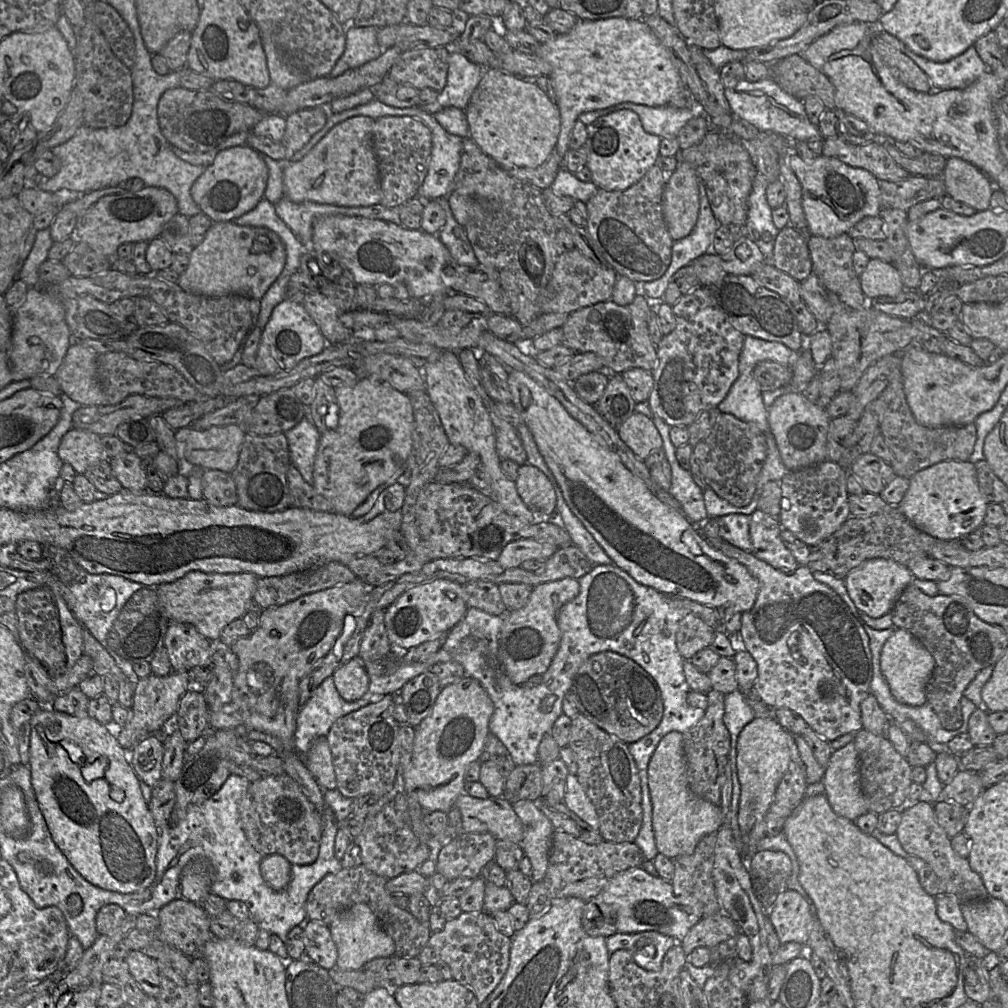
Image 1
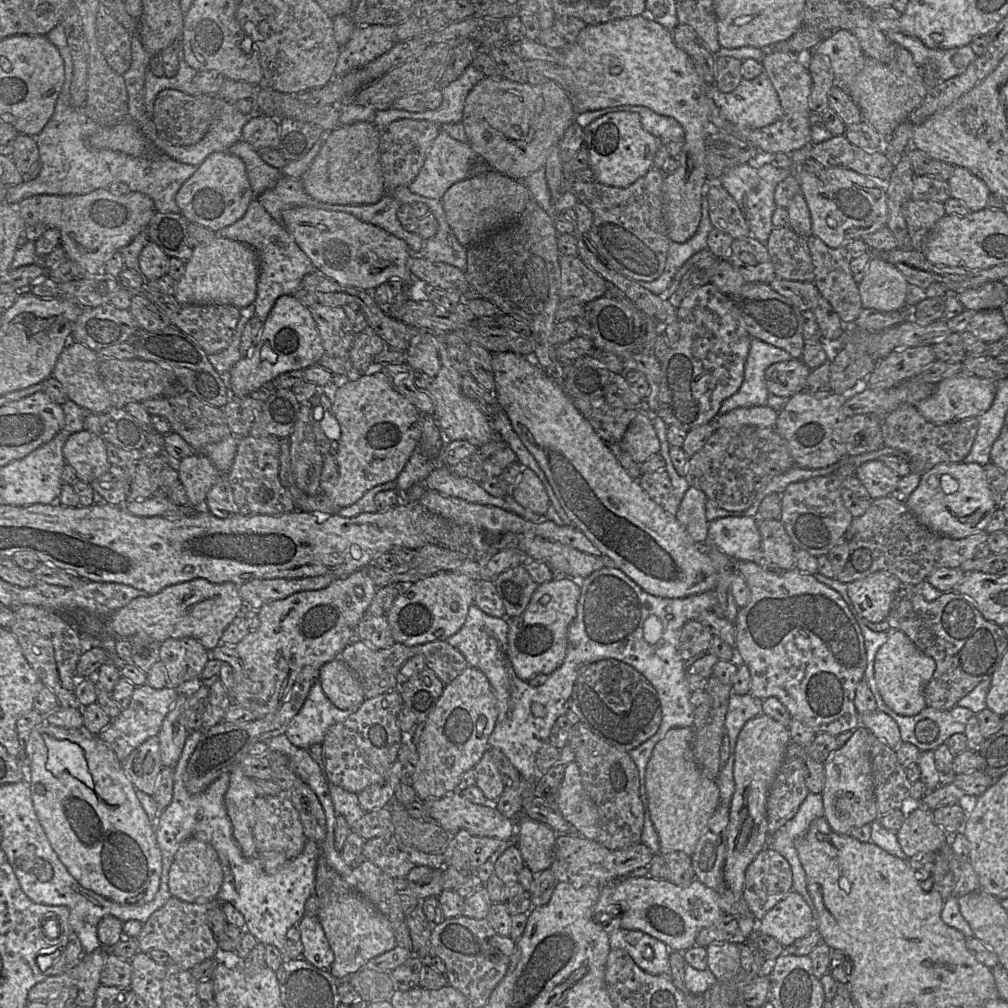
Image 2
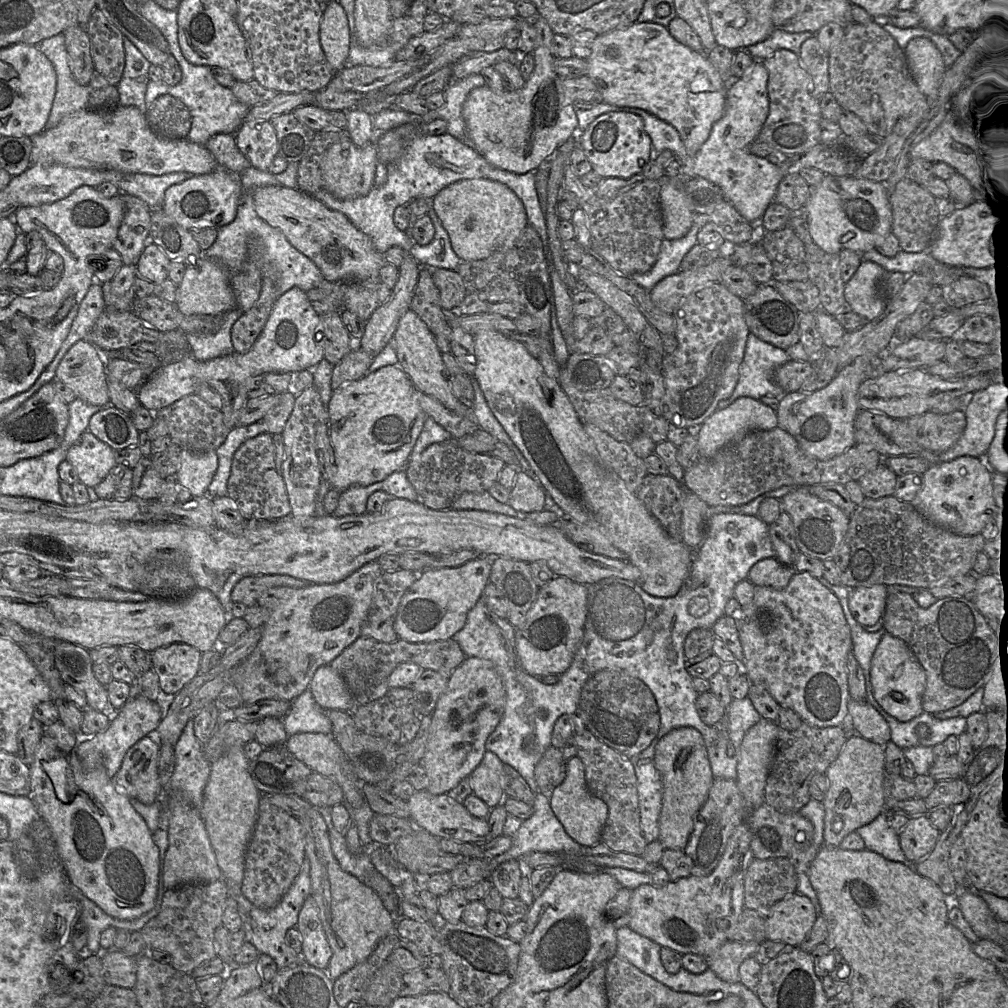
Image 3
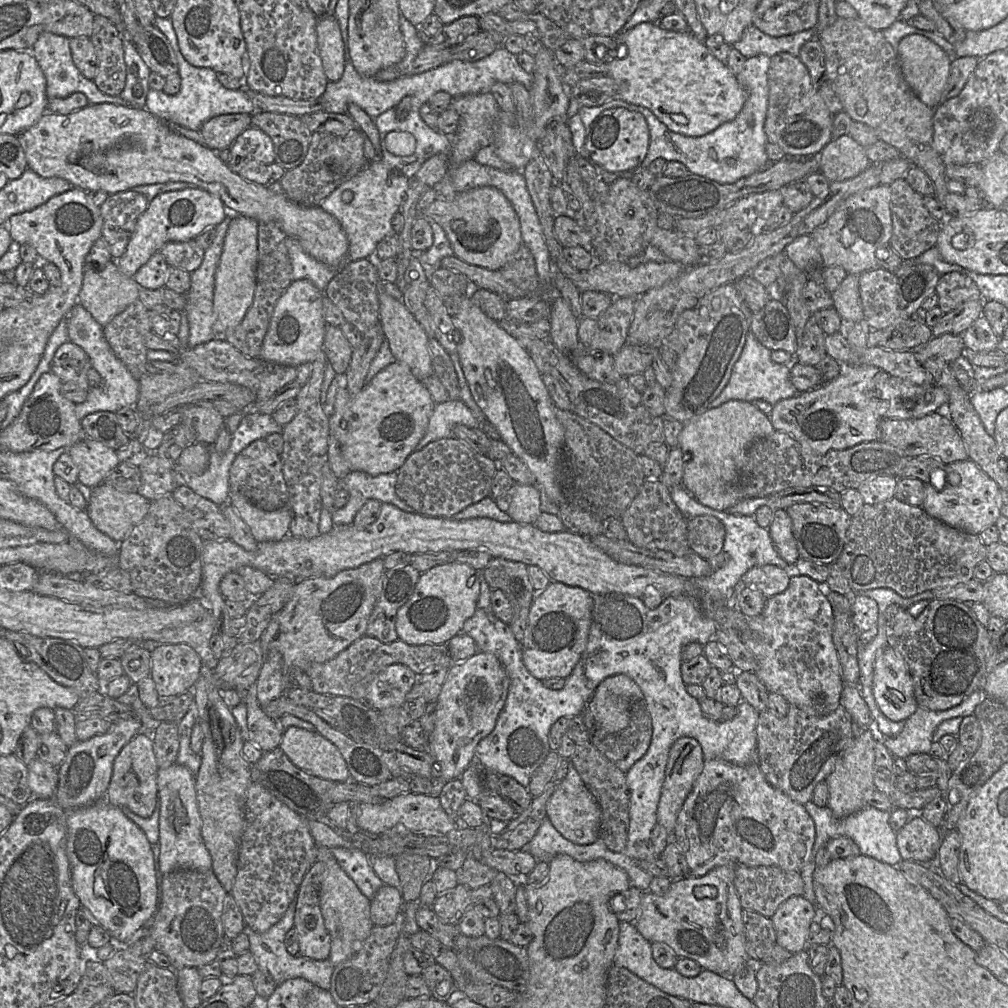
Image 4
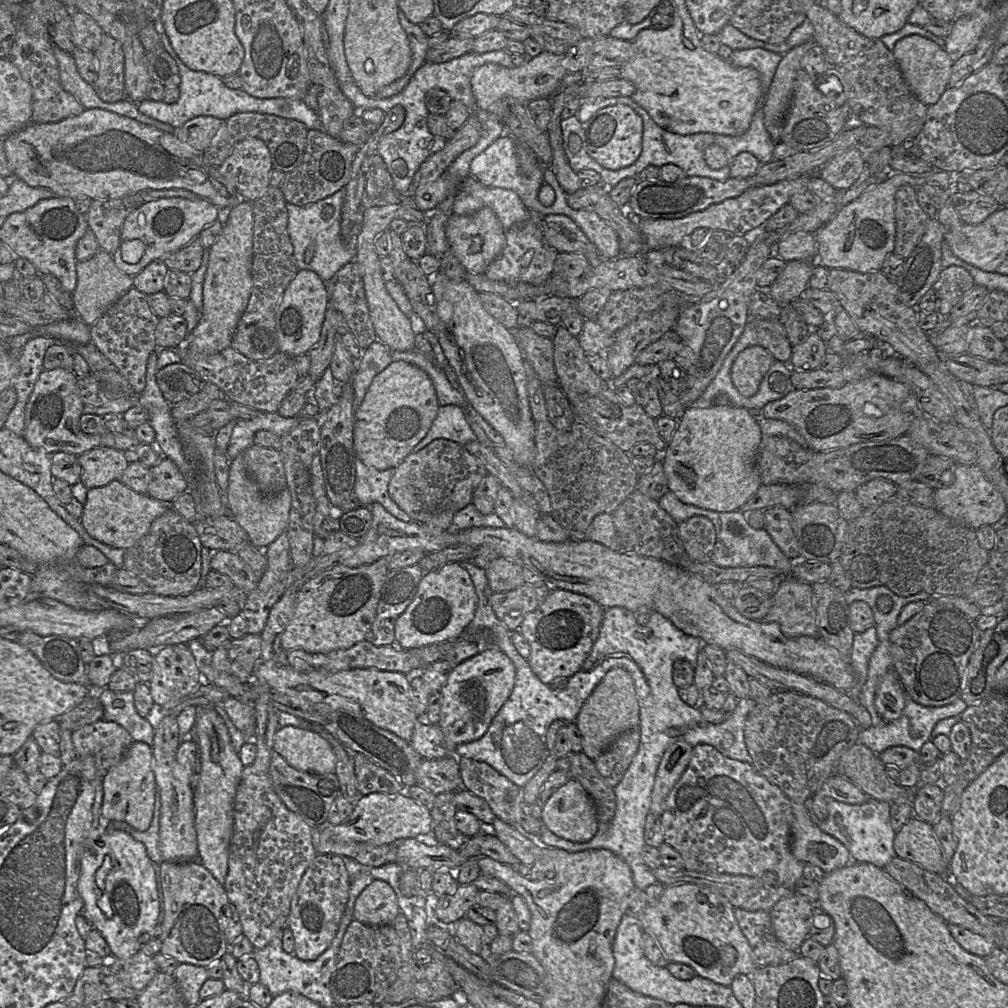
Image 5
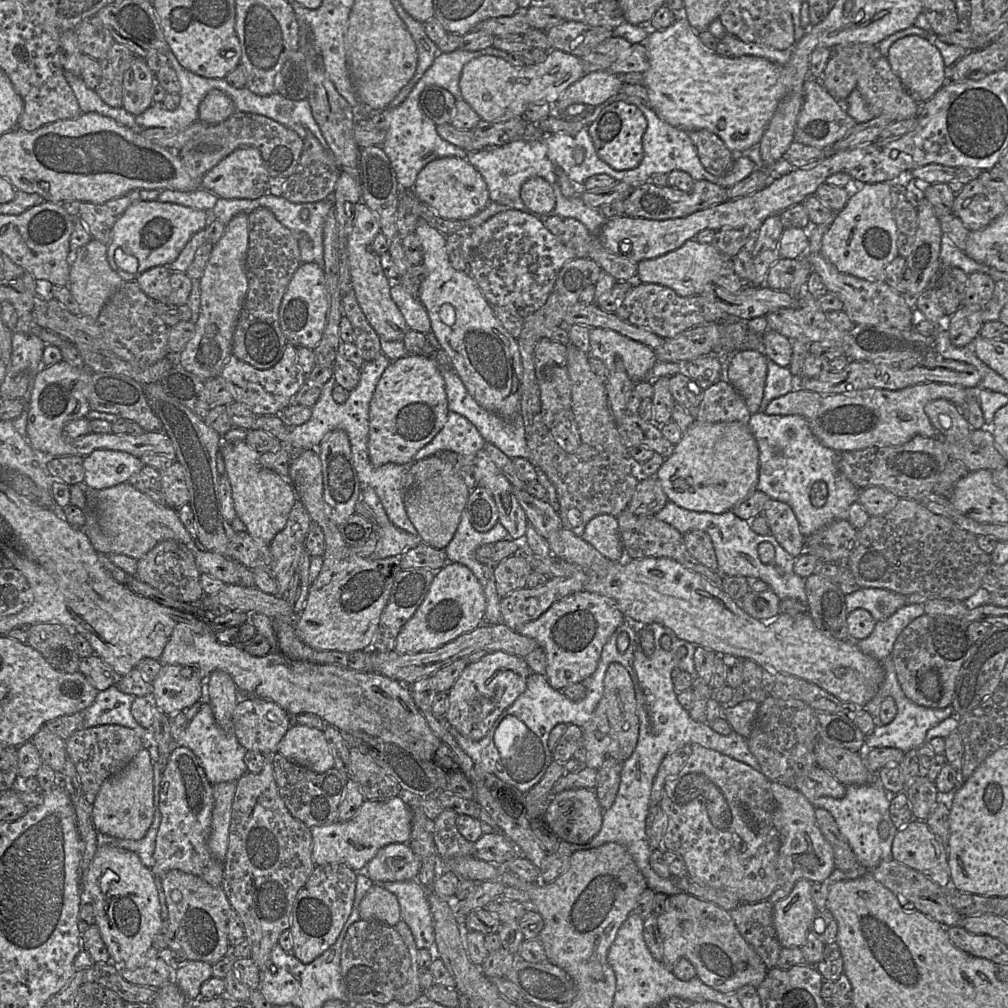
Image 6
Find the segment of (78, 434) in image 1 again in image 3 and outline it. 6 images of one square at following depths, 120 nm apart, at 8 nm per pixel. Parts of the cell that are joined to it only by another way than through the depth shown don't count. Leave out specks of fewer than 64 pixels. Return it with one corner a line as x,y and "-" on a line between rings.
86,430
69,448
66,460
76,469
79,481
88,488
96,487
107,477
111,469
117,464
114,450
88,430

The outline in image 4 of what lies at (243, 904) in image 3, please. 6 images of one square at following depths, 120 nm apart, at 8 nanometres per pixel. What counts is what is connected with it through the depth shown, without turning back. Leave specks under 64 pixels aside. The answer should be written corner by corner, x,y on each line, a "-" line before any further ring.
295,900
290,903
283,917
266,932
258,933
245,928
244,932
247,933
250,941
250,951
254,955
258,969
267,971
277,985
289,979
303,978
322,989
330,990
331,977
335,966
329,958
313,960
301,955
293,956
285,947
285,935
291,928
294,928
294,916

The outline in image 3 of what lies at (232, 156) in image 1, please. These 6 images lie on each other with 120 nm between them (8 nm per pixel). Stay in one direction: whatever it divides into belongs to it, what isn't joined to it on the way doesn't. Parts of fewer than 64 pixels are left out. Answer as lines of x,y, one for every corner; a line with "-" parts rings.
218,166
208,174
192,176
167,188
162,209
187,230
218,229
234,220
242,194
243,188
239,174

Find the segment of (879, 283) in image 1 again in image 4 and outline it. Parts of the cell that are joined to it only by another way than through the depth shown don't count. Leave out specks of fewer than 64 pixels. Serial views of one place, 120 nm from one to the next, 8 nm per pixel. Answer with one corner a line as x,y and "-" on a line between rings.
848,274
831,295
834,303
833,307
843,319
854,322
863,321
864,314
859,293
859,275

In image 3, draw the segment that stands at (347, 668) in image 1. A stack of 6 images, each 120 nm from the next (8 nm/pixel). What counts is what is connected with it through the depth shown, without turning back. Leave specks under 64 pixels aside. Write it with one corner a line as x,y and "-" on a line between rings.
330,664
315,671
309,690
323,709
352,712
357,706
343,678

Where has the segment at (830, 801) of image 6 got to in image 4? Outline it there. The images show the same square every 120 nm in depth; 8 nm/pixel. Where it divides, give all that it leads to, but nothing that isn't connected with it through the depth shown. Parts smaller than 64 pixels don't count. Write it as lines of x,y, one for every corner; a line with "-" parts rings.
812,801
803,805
814,821
816,829
816,839
810,860
800,870
800,875
804,882
804,897
817,907
816,896
813,888
813,873
816,868
815,855
822,846
836,837
848,837
859,847
861,855
871,857
882,863
899,866
903,861
897,846
897,833
890,826
890,813
880,811
876,808
867,806
862,810
853,813
845,818
836,818
829,807
819,807

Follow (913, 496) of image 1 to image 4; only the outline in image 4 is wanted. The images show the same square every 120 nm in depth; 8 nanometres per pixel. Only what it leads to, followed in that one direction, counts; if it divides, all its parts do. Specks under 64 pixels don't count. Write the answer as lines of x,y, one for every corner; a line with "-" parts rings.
966,459
948,464
946,467
946,485
936,489
931,482
925,483
925,499
923,509
940,521
971,534
979,534
982,530
996,523
1001,516
1000,488
973,460

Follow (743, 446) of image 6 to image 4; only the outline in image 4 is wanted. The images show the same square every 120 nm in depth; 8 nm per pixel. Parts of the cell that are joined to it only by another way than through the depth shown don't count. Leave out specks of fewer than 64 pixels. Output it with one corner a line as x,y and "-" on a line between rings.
729,400
684,424
678,447
683,452
682,485
701,504
719,511
727,511
742,500
736,478
745,463
749,446
775,431
770,418
752,402

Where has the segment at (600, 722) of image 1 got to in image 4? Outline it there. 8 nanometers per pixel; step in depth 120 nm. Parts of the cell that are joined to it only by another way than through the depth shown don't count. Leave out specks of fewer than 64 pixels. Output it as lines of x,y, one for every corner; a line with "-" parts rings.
644,698
632,704
629,712
629,723
623,730
608,731
596,727
589,730
592,744
624,773
627,773
647,752
651,743
652,732
652,719

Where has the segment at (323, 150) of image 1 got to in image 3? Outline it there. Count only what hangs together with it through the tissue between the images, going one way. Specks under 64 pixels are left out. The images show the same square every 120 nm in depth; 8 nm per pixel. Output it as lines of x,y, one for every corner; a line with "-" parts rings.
343,136
340,141
332,144
324,153
321,162
323,189
339,199
353,199
367,195
375,186
377,166
377,148
375,143
359,147
350,136

